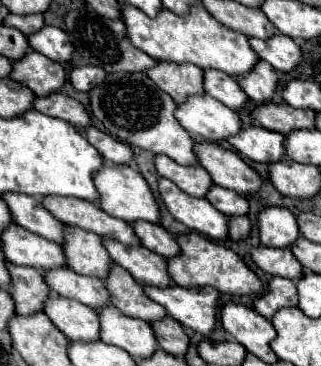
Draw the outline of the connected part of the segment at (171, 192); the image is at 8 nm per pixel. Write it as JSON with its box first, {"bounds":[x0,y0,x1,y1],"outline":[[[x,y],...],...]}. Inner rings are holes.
{"bounds":[159,178,229,240],"outline":[[[159,178],[159,194],[169,212],[187,228],[193,228],[213,240],[229,238],[229,218],[209,200],[189,196],[167,178]]]}

